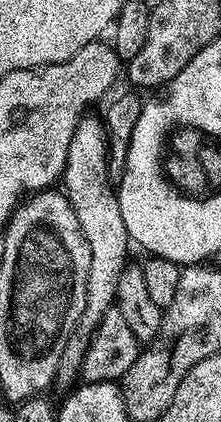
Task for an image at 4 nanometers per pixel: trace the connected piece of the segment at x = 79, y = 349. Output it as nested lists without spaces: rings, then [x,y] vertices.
[[[92,114],[84,115],[77,130],[73,130],[73,142],[69,142],[67,167],[61,177],[62,187],[70,200],[79,221],[91,244],[91,265],[89,266],[89,282],[87,283],[87,305],[79,319],[79,326],[63,351],[63,360],[59,363],[59,371],[65,377],[80,375],[83,367],[83,356],[93,339],[93,333],[103,321],[103,316],[116,303],[115,291],[119,288],[119,279],[123,276],[123,267],[127,264],[126,220],[122,217],[122,206],[117,195],[116,185],[111,184],[111,176],[107,173],[107,138],[109,128],[102,119]]]

